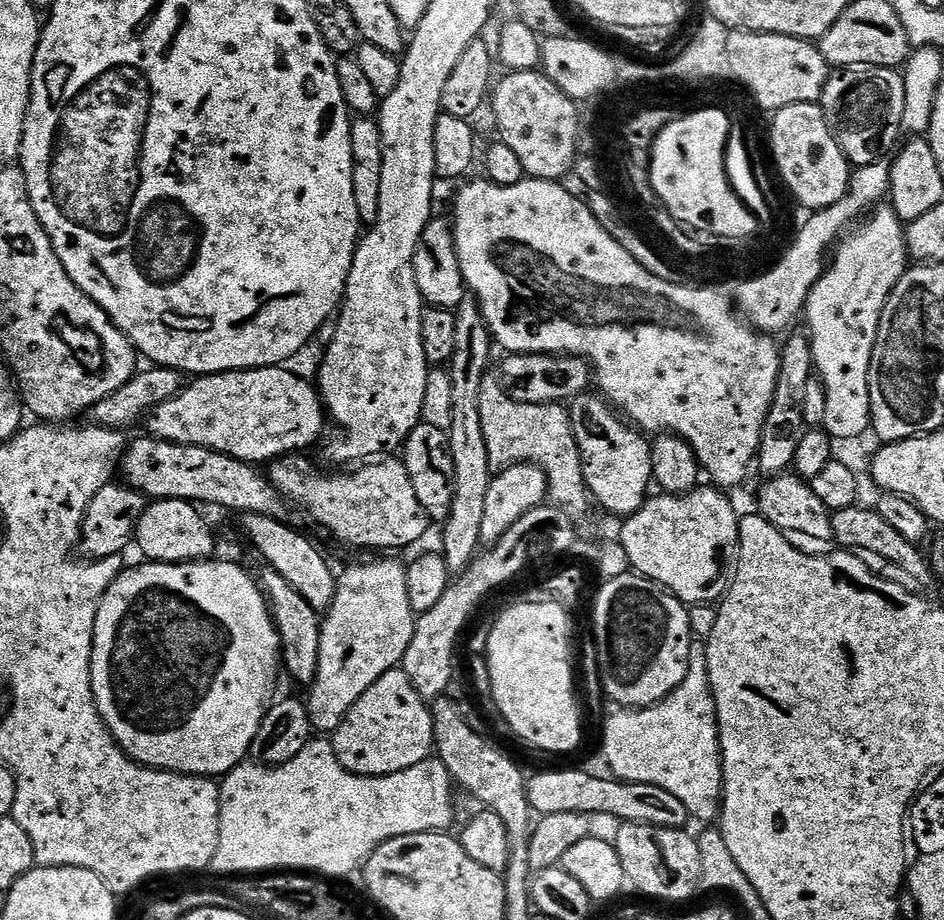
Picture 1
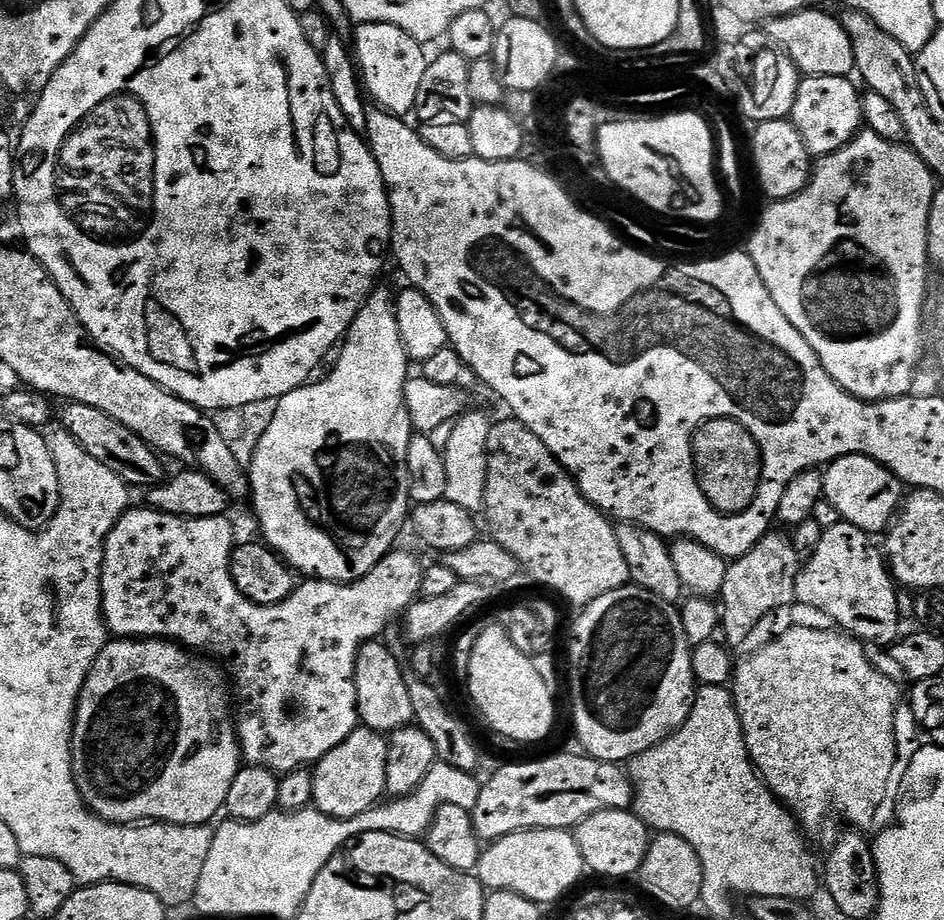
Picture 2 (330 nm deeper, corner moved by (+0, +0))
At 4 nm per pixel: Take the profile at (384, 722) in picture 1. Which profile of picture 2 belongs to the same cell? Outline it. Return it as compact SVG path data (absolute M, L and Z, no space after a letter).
M358 726L330 754L314 765L314 794L312 804L322 814L339 820L349 820L368 812L381 803L386 792L386 762L388 742L383 732Z

